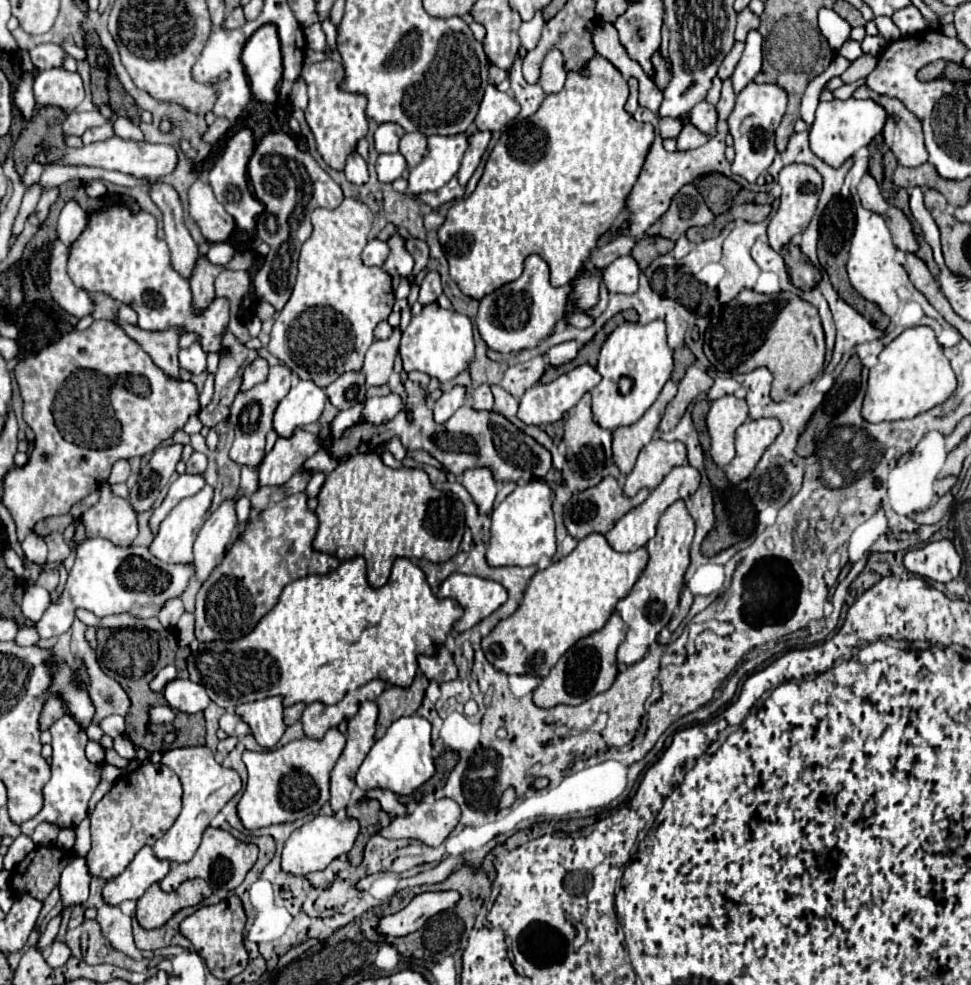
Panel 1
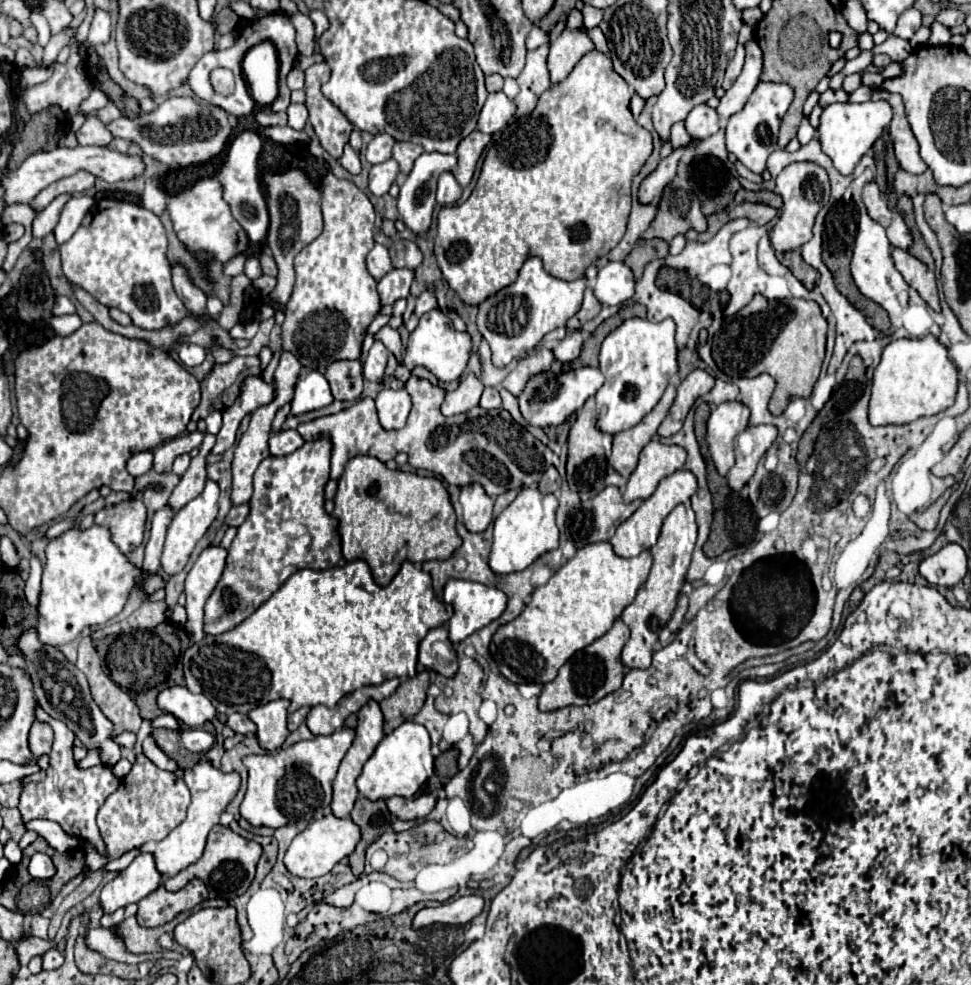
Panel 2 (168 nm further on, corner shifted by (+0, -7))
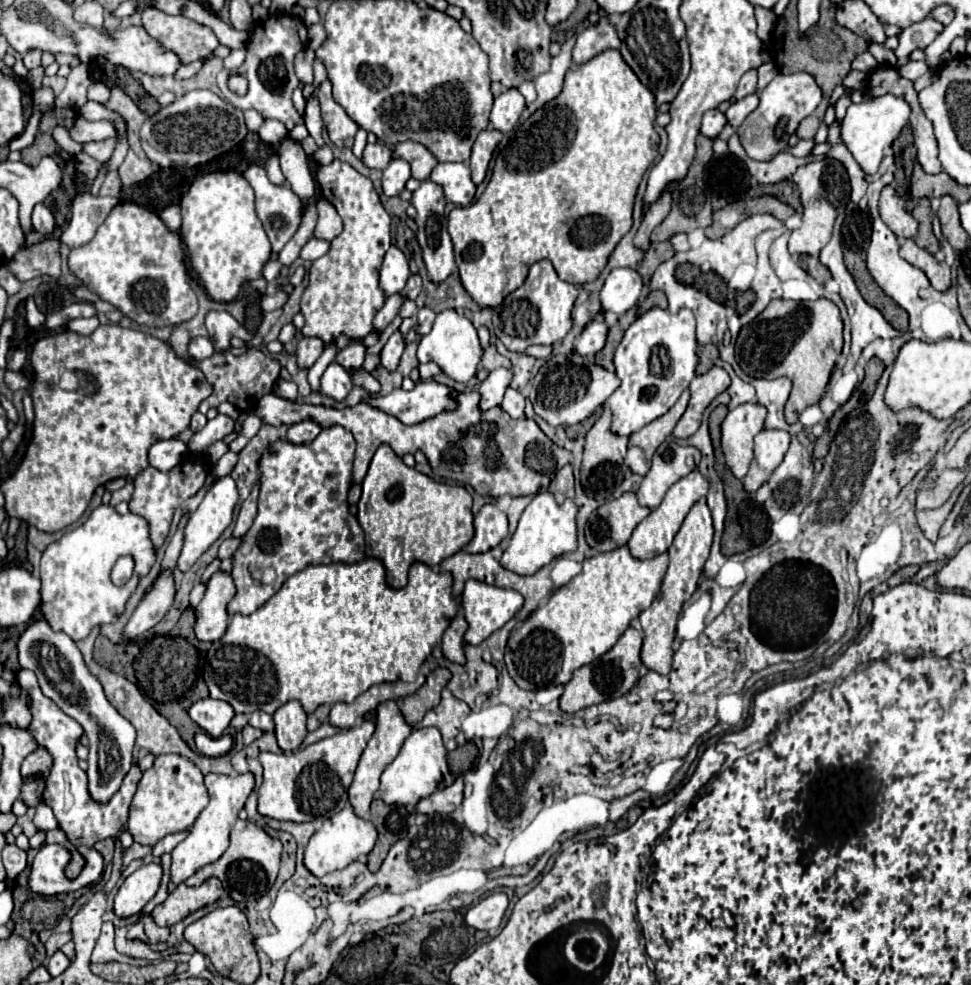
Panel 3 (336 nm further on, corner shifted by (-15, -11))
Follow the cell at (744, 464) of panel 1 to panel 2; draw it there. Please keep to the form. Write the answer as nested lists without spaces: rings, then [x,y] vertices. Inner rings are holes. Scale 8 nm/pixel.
[[[749,426],[735,438],[735,466],[727,474],[729,488],[739,492],[749,478],[755,474],[757,462],[767,452],[767,448],[775,442],[777,428],[775,426]]]

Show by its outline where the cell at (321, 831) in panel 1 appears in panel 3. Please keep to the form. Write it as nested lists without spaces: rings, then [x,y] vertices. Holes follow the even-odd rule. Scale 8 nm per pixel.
[[[344,808],[338,814],[334,814],[332,818],[324,820],[322,828],[318,832],[312,834],[306,852],[304,852],[304,866],[314,874],[314,876],[326,876],[328,872],[334,870],[342,870],[348,864],[352,864],[354,860],[358,860],[358,856],[368,854],[374,848],[376,842],[376,828],[372,822],[358,818],[352,808]]]

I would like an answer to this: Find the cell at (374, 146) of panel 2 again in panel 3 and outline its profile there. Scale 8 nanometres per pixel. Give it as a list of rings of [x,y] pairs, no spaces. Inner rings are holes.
[[[366,144],[362,162],[370,168],[384,170],[384,166],[388,166],[388,162],[392,162],[394,158],[396,158],[396,154],[386,144]]]

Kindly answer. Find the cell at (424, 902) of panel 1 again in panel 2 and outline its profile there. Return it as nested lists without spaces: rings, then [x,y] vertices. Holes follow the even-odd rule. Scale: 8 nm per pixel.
[[[477,894],[471,896],[461,896],[461,898],[453,898],[449,902],[443,902],[441,906],[435,908],[423,908],[421,912],[417,912],[417,916],[413,918],[413,926],[415,928],[425,928],[431,924],[467,924],[471,922],[477,914],[481,914],[485,906],[485,900]]]

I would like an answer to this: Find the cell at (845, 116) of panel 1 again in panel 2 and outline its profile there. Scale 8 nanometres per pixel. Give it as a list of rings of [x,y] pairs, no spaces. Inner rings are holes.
[[[867,100],[861,104],[831,104],[821,114],[821,126],[819,126],[819,142],[823,146],[823,152],[833,160],[835,168],[841,174],[851,174],[863,154],[871,150],[875,140],[881,136],[883,128],[891,122],[891,106],[885,100]]]

